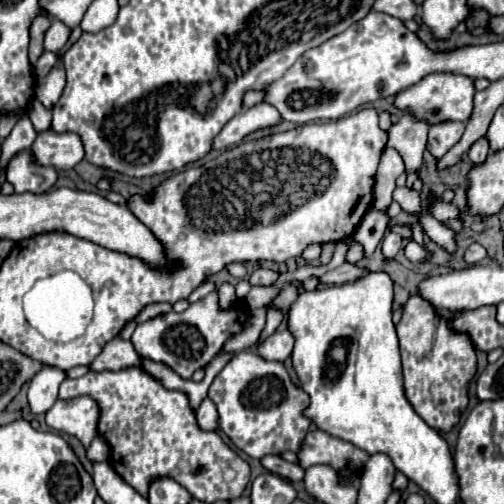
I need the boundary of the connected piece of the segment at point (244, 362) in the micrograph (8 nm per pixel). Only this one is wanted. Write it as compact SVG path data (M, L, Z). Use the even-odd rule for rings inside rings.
M252 350L238 352L224 370L214 378L208 398L216 404L218 426L234 442L234 446L252 458L268 454L280 456L286 450L300 452L312 420L304 416L308 394L292 382L282 362L268 362Z

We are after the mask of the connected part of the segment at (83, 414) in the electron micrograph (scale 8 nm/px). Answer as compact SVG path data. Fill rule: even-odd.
M80 396L72 400L58 400L52 410L46 412L46 424L58 432L76 436L84 448L98 436L100 406L94 398Z

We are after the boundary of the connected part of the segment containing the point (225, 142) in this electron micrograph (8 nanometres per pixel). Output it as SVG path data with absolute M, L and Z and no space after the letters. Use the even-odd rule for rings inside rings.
M256 104L240 114L236 114L222 130L220 134L214 138L212 142L212 150L218 152L218 150L226 150L234 144L238 144L244 136L248 136L250 132L254 130L260 130L260 128L266 128L266 126L274 126L280 122L280 114L274 106L270 104Z

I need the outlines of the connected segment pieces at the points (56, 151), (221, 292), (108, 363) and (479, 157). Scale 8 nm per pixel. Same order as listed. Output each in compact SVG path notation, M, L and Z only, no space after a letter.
M40 132L32 144L32 152L36 162L42 166L54 166L56 170L74 168L84 160L84 142L80 142L78 134L56 134L56 132Z
M224 282L220 288L218 288L218 296L220 296L220 306L222 308L230 308L234 302L236 302L236 294L234 294L234 286Z
M116 338L104 346L104 350L96 356L96 360L90 364L96 372L100 370L122 370L128 366L140 366L140 356L136 354L136 348L130 340Z
M480 138L480 140L476 140L476 142L470 146L468 158L470 158L472 164L482 164L482 162L488 158L488 152L490 152L490 148L488 148L486 138Z

